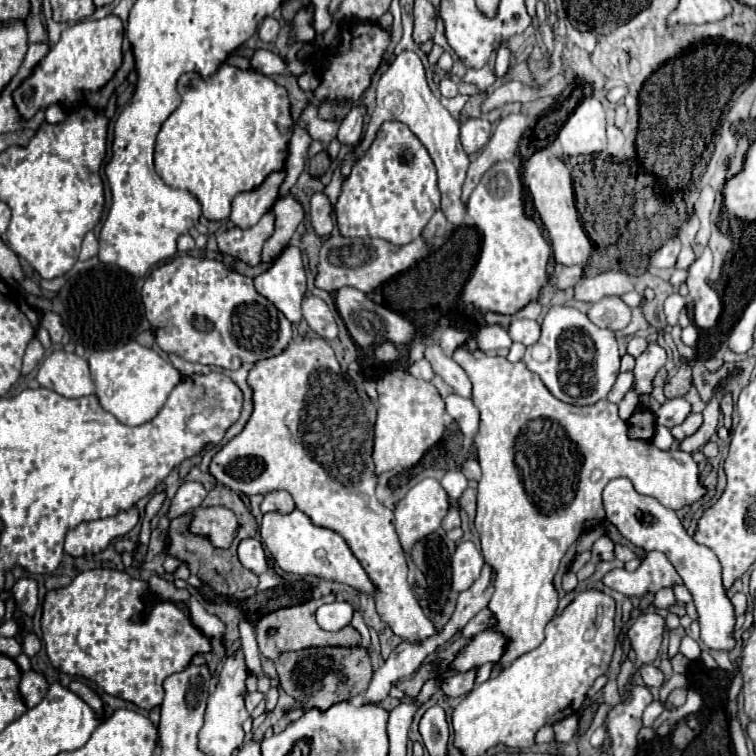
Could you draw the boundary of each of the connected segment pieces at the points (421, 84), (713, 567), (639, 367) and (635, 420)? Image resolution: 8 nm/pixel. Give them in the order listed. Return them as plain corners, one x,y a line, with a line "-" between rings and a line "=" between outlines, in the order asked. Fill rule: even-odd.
401,51
399,55
395,55
389,69
381,75
381,79
377,83
377,107
371,115
367,133
365,133
363,141
359,143
359,147
355,147
341,161
341,179
347,179
347,175
351,173
351,167
355,165
357,159
361,159
365,155
365,151
373,143
379,127
385,121
405,123
419,137
419,141
427,147
427,151
429,151
429,155
431,155
431,159
437,167
437,175
439,175
441,211
445,213
449,223
455,223
455,225
463,223
467,213
465,213
465,207
461,203
461,187
463,187
463,181
465,181
467,167
469,167
469,157
463,151
461,141
459,141
459,121
451,117
451,113
439,103
439,99
429,89
427,79
425,79
423,63
413,51
=
613,479
607,483
603,491
603,503
607,511
607,521
611,521
619,533
629,539
633,545
645,549
645,551
663,551
675,571
679,573
683,585
689,589
697,615
699,615
699,627
701,627
701,641
715,651
729,653
737,641
733,637
735,631
735,609
727,597
727,589
723,587
721,579
721,565
717,555
697,543
683,527
681,519
673,509
663,507
657,499
639,495
629,479
=
649,343
647,351
637,357
637,365
633,369
633,391
641,397
641,395
649,395
653,393
653,379
657,375
657,371
665,365
665,351
657,345
657,343
=
637,407
629,419
629,435
635,439
651,439
653,431
655,431
655,415
651,411

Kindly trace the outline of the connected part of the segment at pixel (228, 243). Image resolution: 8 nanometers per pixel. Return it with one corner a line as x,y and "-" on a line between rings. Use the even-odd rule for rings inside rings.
267,211
257,225
249,229
227,229
217,237
219,251
223,255
231,255
235,259
241,259
247,265
259,265
261,263
261,249
263,243
273,235
275,231
275,215
273,211

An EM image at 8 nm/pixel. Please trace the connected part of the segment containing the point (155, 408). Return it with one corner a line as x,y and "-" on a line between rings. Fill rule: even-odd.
131,341
123,347
109,351
95,351
89,359
89,369
93,383
97,387
95,395
105,411
111,411
123,425
143,425
163,409
173,387
181,381
179,371
165,359
161,359
153,349

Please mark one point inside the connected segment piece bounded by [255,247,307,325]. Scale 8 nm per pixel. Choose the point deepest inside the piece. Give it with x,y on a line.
284,283

